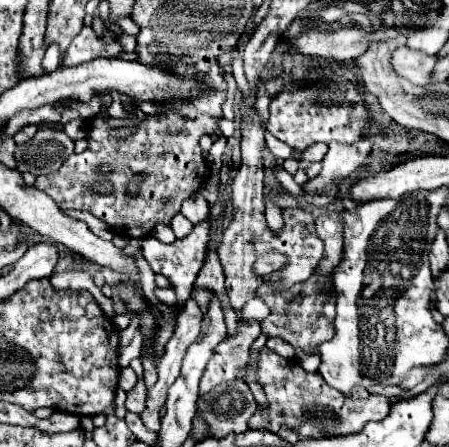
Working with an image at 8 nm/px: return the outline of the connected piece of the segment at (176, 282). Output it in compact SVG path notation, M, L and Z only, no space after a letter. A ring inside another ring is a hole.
M203 221L203 223L195 225L193 231L191 231L187 237L177 239L177 241L171 243L171 245L165 245L165 243L157 241L157 239L151 237L151 235L143 239L143 257L145 257L145 261L151 265L153 273L165 275L165 277L173 283L173 289L175 289L175 293L177 293L177 303L187 301L187 299L191 297L193 281L195 281L199 269L201 269L203 263L205 263L207 241L209 241L209 221Z

